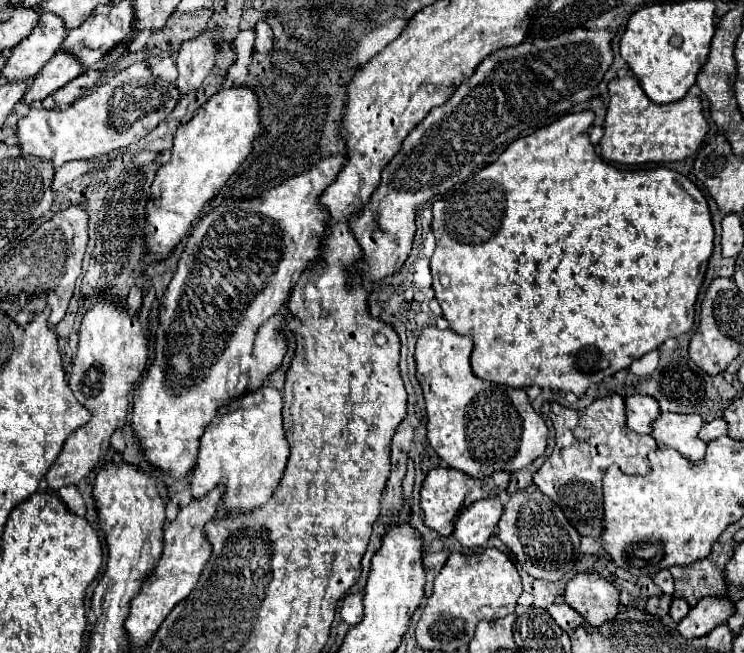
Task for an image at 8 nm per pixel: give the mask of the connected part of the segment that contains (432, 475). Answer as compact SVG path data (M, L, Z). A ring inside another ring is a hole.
M451 467L431 469L429 475L423 481L423 487L421 487L421 509L425 513L425 525L435 529L443 537L451 535L455 519L457 519L457 515L461 513L463 507L467 507L467 505L471 505L479 499L485 499L485 497L495 497L497 493L505 491L507 485L509 485L509 479L511 479L509 471L507 473L499 471L499 473L481 481L481 479L471 479L467 473L463 473L459 469L451 469ZM497 477L499 477L499 481L495 481Z

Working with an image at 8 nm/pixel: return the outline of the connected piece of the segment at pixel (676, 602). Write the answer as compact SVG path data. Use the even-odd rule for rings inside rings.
M673 599L671 603L671 611L669 611L669 617L673 619L673 623L679 623L689 611L689 605L685 599Z

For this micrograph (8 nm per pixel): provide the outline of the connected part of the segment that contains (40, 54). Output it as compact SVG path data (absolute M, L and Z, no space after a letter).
M43 13L29 37L13 47L9 59L3 67L3 77L7 81L29 81L43 65L61 49L67 37L67 27L63 19L55 13Z

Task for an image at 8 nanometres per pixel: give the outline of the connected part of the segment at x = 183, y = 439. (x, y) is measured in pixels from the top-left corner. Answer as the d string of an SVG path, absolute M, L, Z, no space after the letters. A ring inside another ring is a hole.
M343 155L329 157L311 171L283 181L257 199L219 205L193 225L181 253L177 273L163 297L159 327L155 333L153 363L133 391L131 427L139 439L145 459L155 469L171 475L173 479L185 479L195 467L199 439L205 427L213 421L215 411L231 399L261 387L269 373L281 365L287 353L287 341L279 333L279 325L285 323L283 319L287 315L287 301L293 285L305 267L319 255L323 229L327 227L329 217L329 213L319 205L319 197L325 187L335 181L343 161Z

